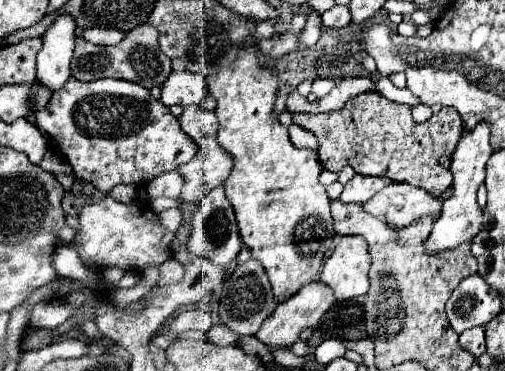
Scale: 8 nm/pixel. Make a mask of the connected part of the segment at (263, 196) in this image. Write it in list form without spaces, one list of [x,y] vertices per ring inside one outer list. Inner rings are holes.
[[[249,22],[255,26],[253,42],[239,48],[237,58],[229,66],[221,66],[215,74],[209,74],[205,82],[217,100],[217,142],[233,156],[233,170],[223,184],[225,196],[233,204],[243,244],[249,246],[253,258],[267,270],[273,294],[281,302],[307,282],[317,280],[335,232],[329,214],[329,198],[319,184],[323,168],[317,160],[317,152],[297,148],[289,140],[287,128],[273,112],[279,76],[273,68],[259,62],[259,42],[275,34],[273,22]]]

